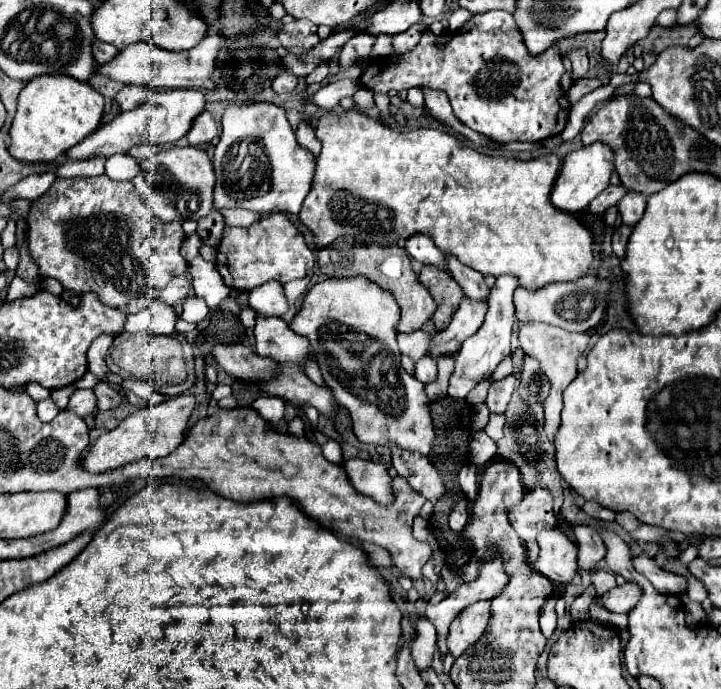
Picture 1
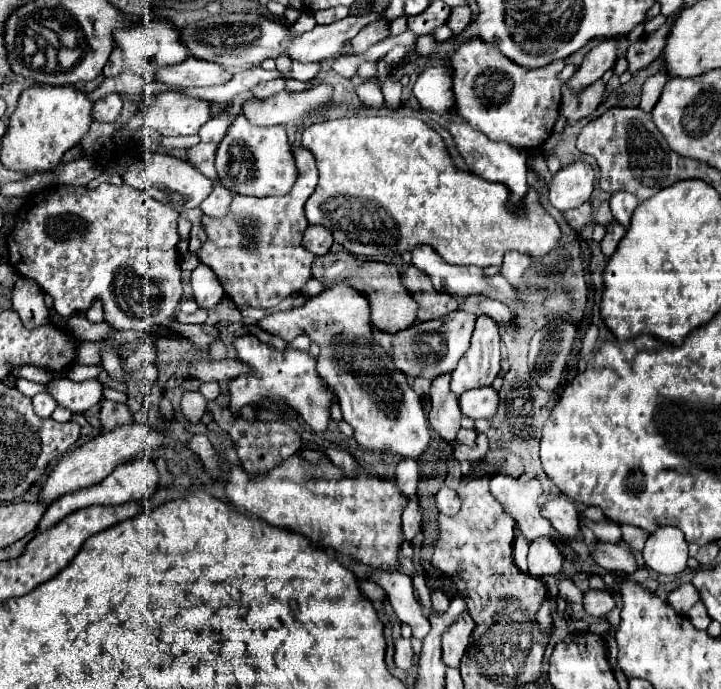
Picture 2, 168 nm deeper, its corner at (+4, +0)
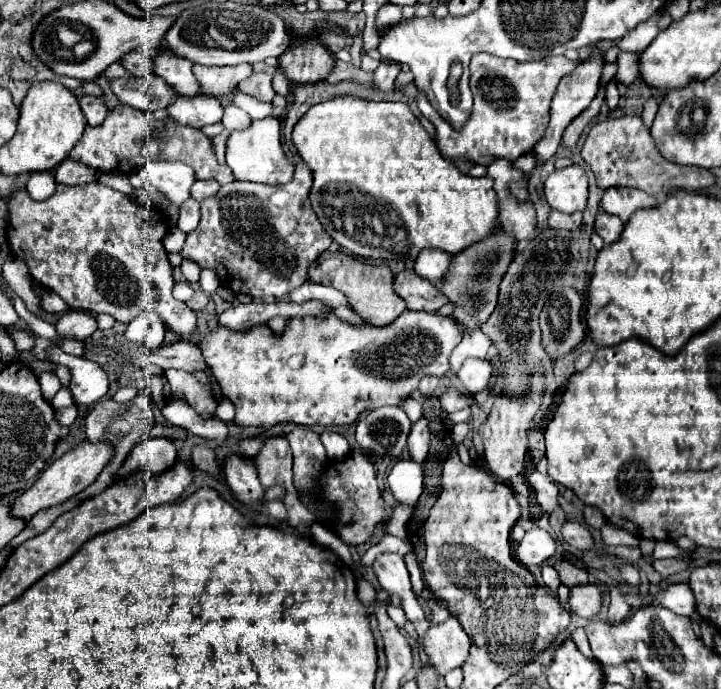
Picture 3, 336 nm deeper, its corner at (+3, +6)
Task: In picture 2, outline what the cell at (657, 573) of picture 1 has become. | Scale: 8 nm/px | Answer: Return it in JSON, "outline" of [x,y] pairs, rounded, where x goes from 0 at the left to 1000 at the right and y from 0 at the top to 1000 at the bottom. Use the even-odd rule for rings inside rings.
{"outline":[[[828,785],[825,797],[820,800],[822,814],[842,826],[842,829],[859,829],[859,832],[878,832],[883,826],[883,817],[875,803],[864,791],[847,791],[847,788],[834,788]]]}

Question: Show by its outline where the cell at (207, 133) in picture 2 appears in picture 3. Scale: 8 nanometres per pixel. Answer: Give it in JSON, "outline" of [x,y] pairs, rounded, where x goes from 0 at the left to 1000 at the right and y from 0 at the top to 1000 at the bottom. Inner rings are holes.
{"outline":[[[316,152],[316,155],[311,155],[311,167],[308,167],[308,176],[305,176],[305,179],[311,181],[311,187],[325,190],[325,187],[338,187],[338,184],[344,184],[347,170],[344,170],[344,164],[336,161],[333,155]]]}

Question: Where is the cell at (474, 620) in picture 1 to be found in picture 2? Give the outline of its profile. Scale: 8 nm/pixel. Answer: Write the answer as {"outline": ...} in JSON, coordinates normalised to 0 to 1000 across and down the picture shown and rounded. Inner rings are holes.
{"outline":[[[645,887],[637,893],[637,898],[628,901],[626,910],[620,910],[620,919],[614,919],[612,930],[612,954],[620,968],[637,968],[637,959],[650,936],[650,922],[656,916],[659,904],[653,893]]]}

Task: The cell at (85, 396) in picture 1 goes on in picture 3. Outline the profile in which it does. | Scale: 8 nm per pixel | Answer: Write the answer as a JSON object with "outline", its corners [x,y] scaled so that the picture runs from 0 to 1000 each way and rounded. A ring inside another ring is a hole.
{"outline":[[[74,496],[65,512],[75,527],[89,527],[92,533],[97,533],[100,553],[94,562],[100,567],[105,588],[122,591],[122,588],[130,588],[133,582],[139,582],[150,567],[150,547],[144,541],[144,536],[136,527],[122,524],[117,518],[89,512],[79,501]]]}

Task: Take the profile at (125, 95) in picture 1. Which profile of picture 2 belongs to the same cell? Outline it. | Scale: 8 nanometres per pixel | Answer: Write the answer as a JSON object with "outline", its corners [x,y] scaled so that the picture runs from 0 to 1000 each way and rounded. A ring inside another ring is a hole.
{"outline":[[[151,135],[129,149],[129,176],[137,179],[157,179],[168,161],[168,141],[162,135]]]}

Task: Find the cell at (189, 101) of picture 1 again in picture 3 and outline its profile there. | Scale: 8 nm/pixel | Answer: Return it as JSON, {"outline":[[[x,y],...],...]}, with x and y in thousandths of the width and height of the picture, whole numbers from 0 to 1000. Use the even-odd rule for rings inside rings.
{"outline":[[[272,138],[272,141],[247,141],[230,158],[233,170],[247,181],[258,184],[283,184],[288,179],[302,179],[311,164],[302,141],[297,138]]]}

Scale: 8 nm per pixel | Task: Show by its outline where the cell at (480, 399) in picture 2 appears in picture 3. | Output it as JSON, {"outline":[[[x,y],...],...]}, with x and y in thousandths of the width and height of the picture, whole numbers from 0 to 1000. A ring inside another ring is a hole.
{"outline":[[[621,563],[620,567],[610,573],[610,585],[613,585],[616,597],[630,599],[630,597],[638,597],[638,594],[646,594],[646,591],[657,588],[657,579],[652,573],[624,570],[626,566],[627,563]]]}

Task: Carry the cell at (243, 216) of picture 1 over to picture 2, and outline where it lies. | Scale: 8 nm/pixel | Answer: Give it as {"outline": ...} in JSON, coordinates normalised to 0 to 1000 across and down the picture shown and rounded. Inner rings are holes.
{"outline":[[[298,266],[293,283],[282,292],[282,298],[276,298],[276,303],[293,315],[309,315],[318,303],[320,289],[323,289],[323,280],[315,271],[309,271],[307,266]]]}

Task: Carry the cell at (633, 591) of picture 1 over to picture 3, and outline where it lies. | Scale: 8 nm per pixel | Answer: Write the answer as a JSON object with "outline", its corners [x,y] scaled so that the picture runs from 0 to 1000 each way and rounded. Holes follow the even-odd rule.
{"outline":[[[807,849],[791,855],[791,884],[802,896],[821,898],[832,890],[835,884],[835,858],[829,849]]]}

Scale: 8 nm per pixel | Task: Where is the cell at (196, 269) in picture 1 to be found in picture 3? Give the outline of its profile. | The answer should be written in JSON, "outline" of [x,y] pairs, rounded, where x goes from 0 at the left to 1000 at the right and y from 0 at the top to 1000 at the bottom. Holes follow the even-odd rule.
{"outline":[[[280,390],[280,399],[277,399],[275,411],[277,411],[283,425],[297,425],[305,417],[305,405],[302,405],[300,393],[291,393],[291,390]]]}

